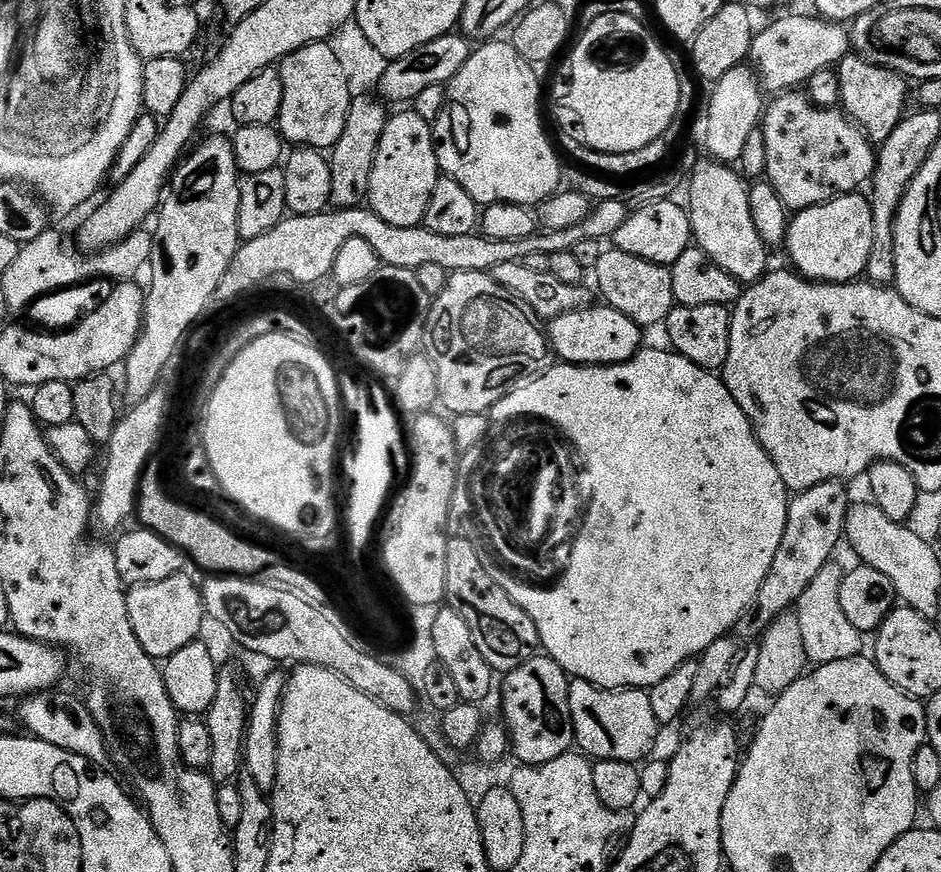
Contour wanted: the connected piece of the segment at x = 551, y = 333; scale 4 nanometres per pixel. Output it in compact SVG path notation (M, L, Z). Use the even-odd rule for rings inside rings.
M603 302L597 304L597 308L589 306L570 310L570 314L558 314L558 318L547 321L546 335L557 361L581 366L621 364L634 359L636 353L641 351L640 325Z

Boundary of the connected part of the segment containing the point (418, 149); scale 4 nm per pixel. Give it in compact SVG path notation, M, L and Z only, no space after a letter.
M415 110L389 115L378 142L378 154L374 154L374 170L370 170L367 207L382 222L390 222L390 226L419 228L424 222L426 206L430 206L430 194L434 194L434 186L441 178L433 125Z

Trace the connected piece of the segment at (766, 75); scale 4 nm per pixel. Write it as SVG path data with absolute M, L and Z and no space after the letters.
M790 14L770 23L762 32L755 33L748 60L760 80L761 87L767 93L770 91L771 94L779 94L805 85L810 76L819 70L839 65L842 58L848 56L851 50L851 33L845 25L823 20L814 14L809 14L809 16Z

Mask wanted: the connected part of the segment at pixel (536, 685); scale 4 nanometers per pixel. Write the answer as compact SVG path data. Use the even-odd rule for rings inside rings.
M537 654L522 662L512 672L503 677L504 680L504 717L502 723L508 731L508 743L511 755L520 759L521 765L533 768L542 766L546 762L554 762L554 758L562 758L566 753L573 751L576 744L576 735L570 714L570 677L558 662L554 662L547 654Z

